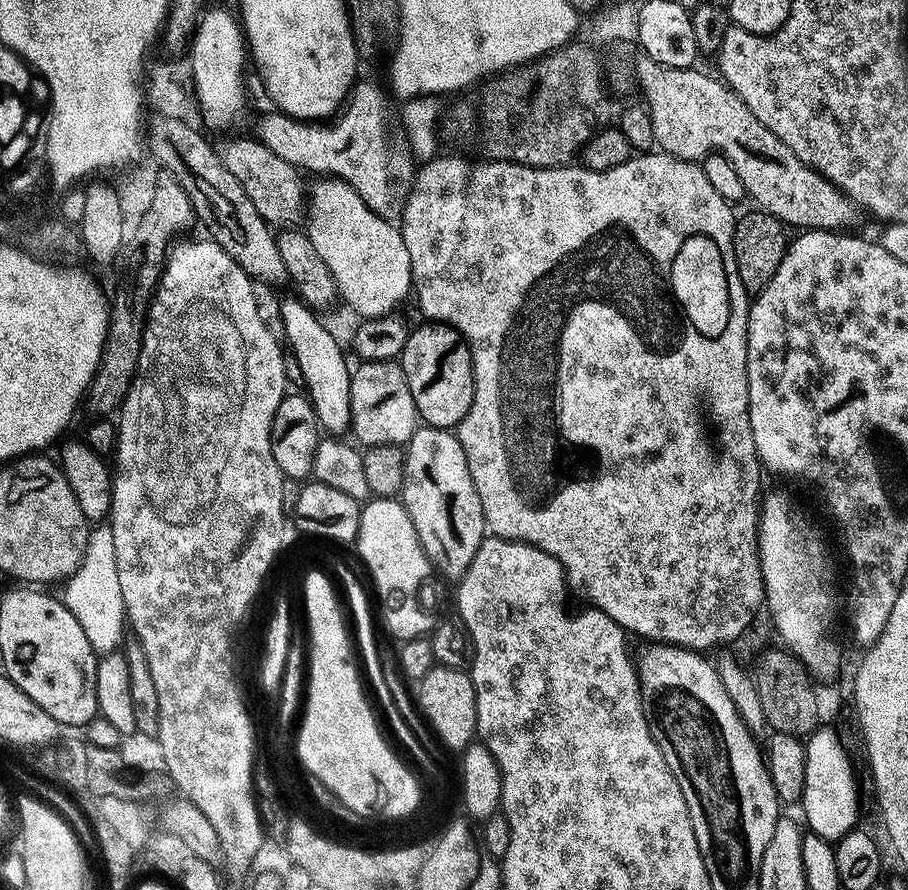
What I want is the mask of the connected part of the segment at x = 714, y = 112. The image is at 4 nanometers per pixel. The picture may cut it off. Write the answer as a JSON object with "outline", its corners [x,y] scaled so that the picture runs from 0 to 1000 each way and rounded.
{"outline":[[[713,65],[705,66],[700,76],[700,90],[705,93],[705,99],[709,102],[708,116],[718,129],[719,155],[725,163],[726,170],[737,174],[744,175],[749,180],[760,180],[763,182],[774,181],[775,176],[785,173],[792,173],[800,176],[804,187],[808,189],[813,200],[817,200],[817,209],[820,217],[826,221],[834,235],[846,238],[852,245],[857,245],[866,254],[872,252],[877,258],[902,258],[904,261],[930,261],[938,258],[943,252],[944,230],[939,229],[938,224],[917,209],[912,201],[902,193],[898,193],[892,187],[888,187],[808,106],[806,100],[797,93],[796,89],[787,84],[779,85],[775,81],[770,81],[770,75],[760,76],[739,76],[729,74]]]}

